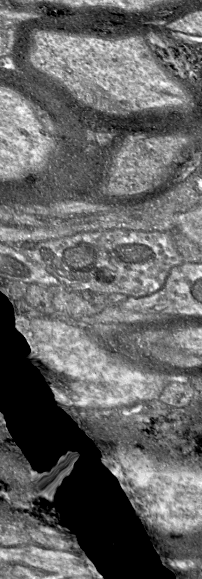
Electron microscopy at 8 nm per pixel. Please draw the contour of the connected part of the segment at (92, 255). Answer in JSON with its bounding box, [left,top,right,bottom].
[16,229,184,297]

